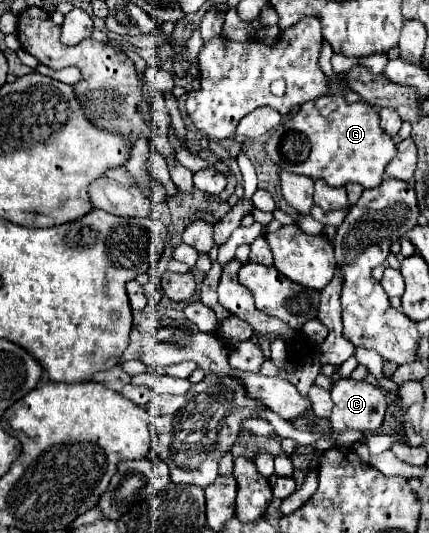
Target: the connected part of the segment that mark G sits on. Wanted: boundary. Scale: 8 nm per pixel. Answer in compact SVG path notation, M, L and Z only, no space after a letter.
M323 95L321 99L303 103L293 117L285 119L265 141L263 149L265 155L283 171L307 175L311 179L323 179L329 187L343 187L345 183L351 181L351 183L359 183L365 189L375 189L383 183L385 167L395 157L397 145L381 131L379 113L373 107L365 103L347 105L341 95Z

